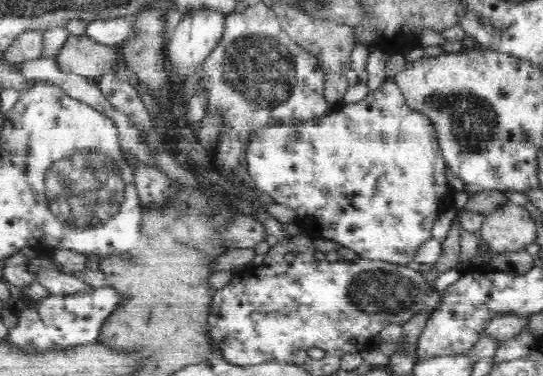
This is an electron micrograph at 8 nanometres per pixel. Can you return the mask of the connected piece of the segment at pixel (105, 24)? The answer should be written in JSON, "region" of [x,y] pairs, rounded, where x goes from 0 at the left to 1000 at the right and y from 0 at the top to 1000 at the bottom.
{"region":[[[245,45],[160,59],[157,90],[182,114],[219,122],[249,93]]]}

